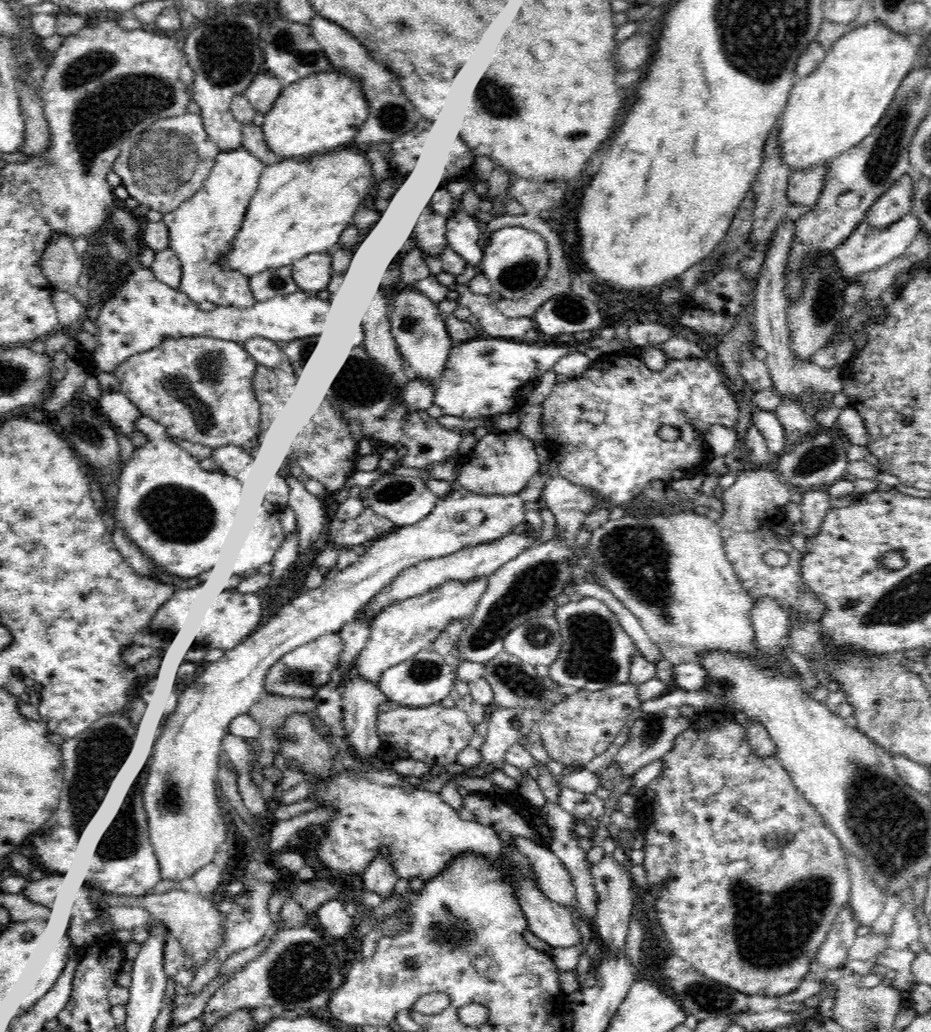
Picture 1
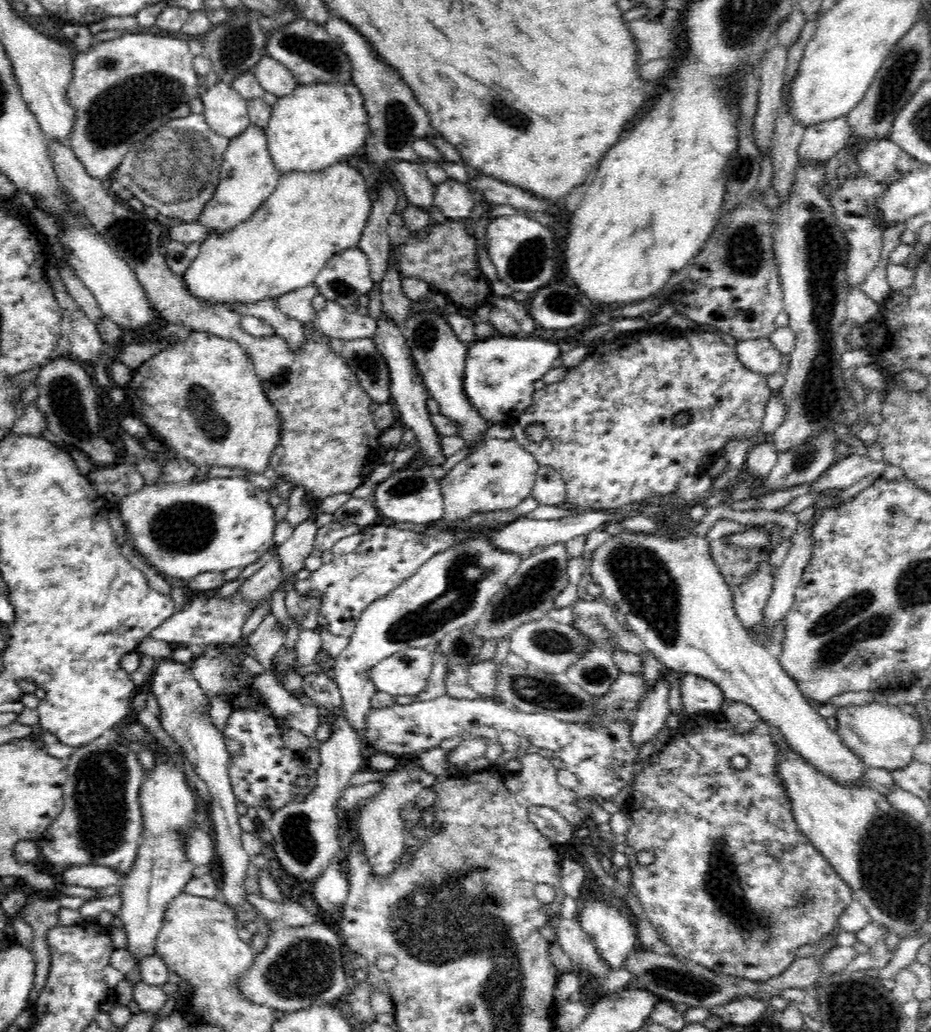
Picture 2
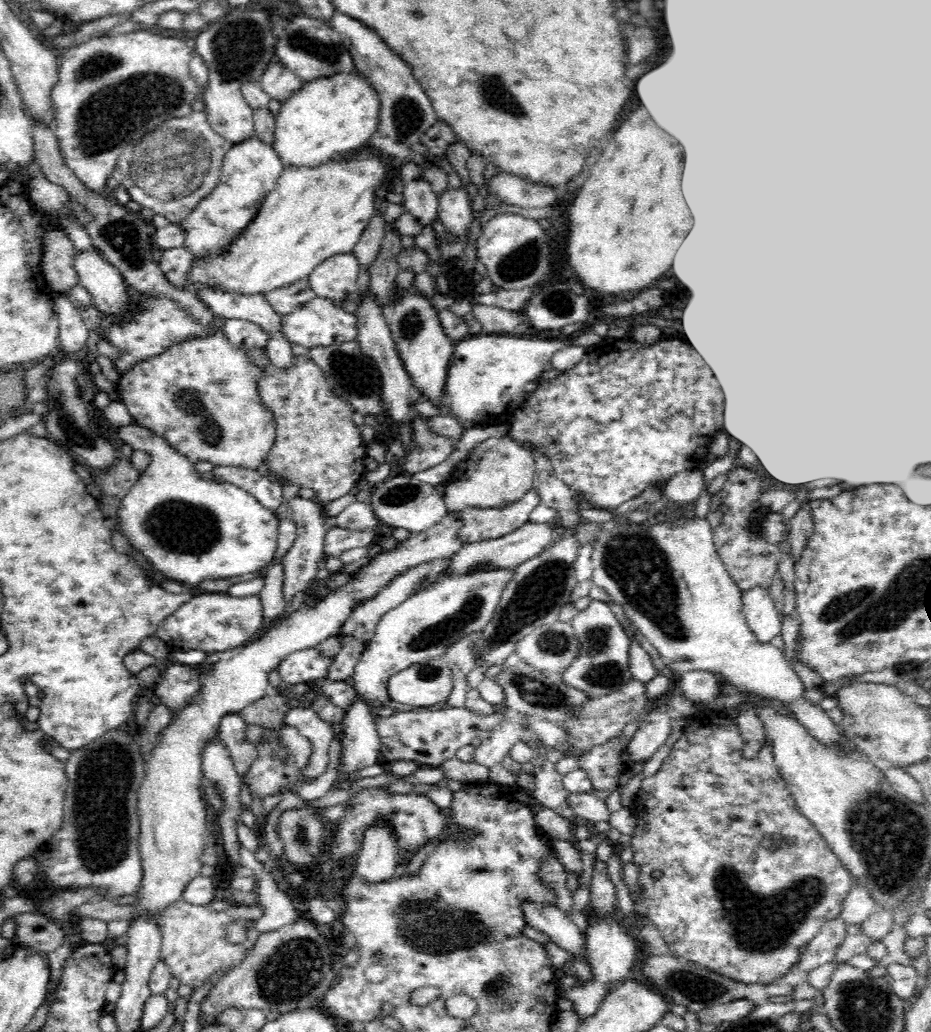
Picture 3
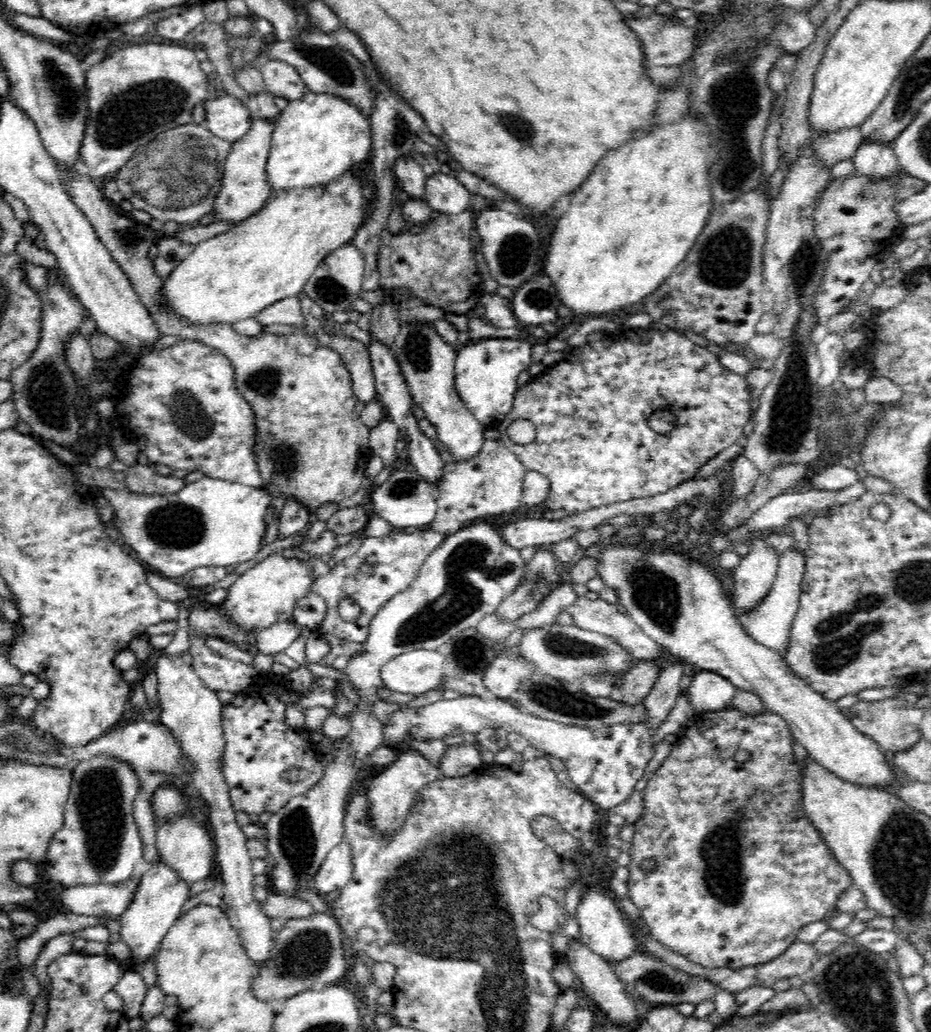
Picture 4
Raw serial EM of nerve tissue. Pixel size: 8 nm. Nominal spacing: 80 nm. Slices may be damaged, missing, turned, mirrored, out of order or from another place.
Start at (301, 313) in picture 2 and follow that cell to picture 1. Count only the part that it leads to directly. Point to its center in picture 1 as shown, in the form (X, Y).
(276, 281)

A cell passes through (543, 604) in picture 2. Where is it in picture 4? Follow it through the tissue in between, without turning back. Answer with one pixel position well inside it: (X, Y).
(542, 575)

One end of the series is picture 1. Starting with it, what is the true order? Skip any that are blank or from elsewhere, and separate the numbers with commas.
1, 3, 2, 4

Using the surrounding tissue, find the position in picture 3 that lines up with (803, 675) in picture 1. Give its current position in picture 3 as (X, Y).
(792, 683)

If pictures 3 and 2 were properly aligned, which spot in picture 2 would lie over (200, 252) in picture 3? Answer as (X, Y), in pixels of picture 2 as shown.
(208, 251)

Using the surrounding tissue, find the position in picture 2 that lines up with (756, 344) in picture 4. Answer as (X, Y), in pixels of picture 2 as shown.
(780, 333)

